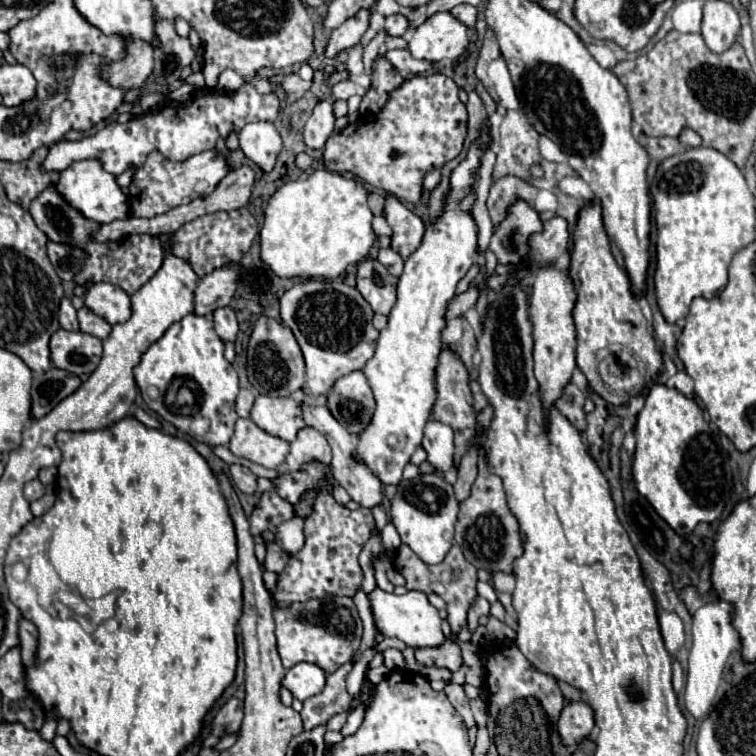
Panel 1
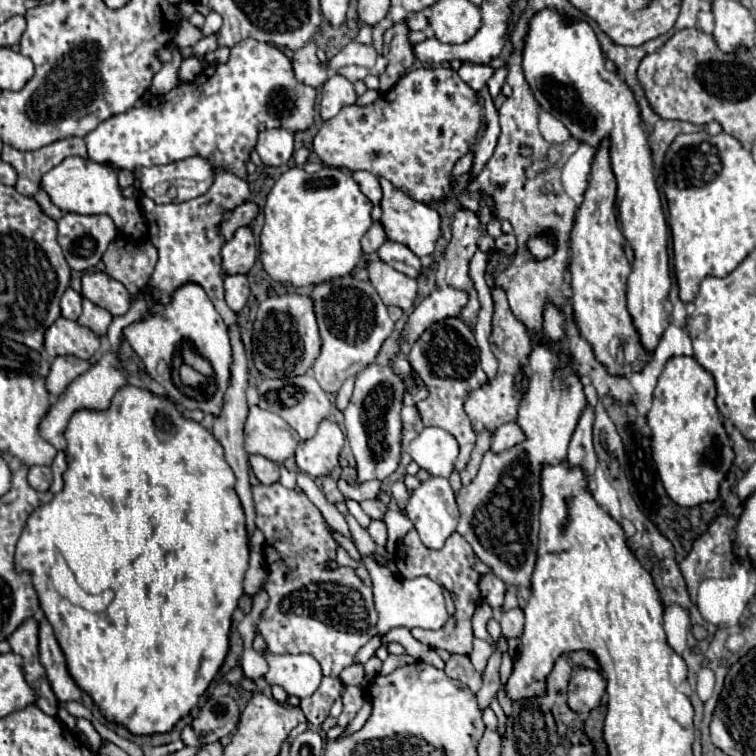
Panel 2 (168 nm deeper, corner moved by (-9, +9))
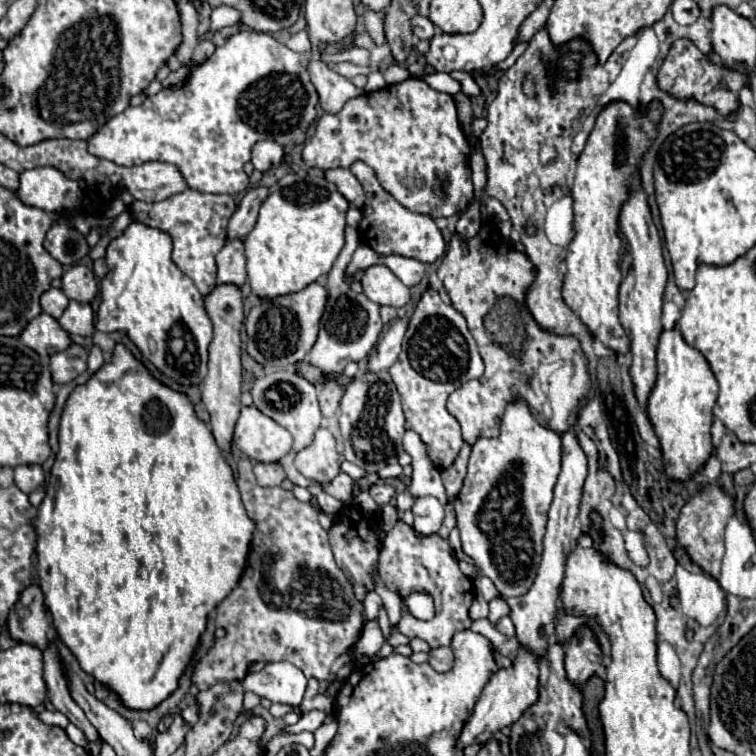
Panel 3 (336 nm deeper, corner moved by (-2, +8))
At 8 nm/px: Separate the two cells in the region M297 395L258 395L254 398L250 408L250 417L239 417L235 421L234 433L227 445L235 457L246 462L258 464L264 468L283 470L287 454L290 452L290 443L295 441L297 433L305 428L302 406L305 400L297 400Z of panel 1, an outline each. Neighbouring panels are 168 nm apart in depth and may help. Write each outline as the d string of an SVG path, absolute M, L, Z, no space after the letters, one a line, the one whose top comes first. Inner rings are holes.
M258 395L250 408L250 419L269 434L291 443L297 433L305 428L302 406L305 400L297 400L297 395Z
M239 417L235 421L234 433L227 447L235 457L246 462L280 470L283 470L290 452L289 442L261 430L250 417Z

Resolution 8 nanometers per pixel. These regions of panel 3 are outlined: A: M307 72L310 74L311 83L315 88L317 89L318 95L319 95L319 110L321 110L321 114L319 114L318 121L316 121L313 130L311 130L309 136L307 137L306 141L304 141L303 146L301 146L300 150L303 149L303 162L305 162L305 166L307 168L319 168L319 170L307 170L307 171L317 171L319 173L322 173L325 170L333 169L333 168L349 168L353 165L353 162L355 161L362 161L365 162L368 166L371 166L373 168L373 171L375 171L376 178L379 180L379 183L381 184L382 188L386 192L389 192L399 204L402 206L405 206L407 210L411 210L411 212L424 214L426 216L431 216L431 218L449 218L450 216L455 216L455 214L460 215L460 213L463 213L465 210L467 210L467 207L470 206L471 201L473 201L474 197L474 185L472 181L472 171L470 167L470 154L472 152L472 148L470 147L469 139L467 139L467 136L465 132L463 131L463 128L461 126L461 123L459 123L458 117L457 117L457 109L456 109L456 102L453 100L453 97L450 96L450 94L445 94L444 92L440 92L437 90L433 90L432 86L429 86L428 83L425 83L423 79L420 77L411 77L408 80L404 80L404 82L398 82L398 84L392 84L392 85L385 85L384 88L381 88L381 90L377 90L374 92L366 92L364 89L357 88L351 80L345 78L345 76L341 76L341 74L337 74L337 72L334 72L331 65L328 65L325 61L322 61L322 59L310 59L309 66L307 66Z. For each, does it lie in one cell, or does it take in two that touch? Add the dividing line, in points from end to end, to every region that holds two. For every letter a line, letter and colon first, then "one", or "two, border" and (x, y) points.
A: two, border (365, 93), (352, 97), (338, 111), (321, 112)

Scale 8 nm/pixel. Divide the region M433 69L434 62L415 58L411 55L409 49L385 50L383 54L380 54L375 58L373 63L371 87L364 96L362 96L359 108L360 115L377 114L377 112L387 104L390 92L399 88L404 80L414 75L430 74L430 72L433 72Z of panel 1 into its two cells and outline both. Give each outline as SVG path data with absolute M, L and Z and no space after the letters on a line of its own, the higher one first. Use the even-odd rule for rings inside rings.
M409 49L385 50L383 54L391 62L391 65L406 79L414 75L430 74L434 69L434 62L415 58L411 55Z
M384 54L375 58L371 76L371 87L362 96L360 103L360 115L377 114L387 104L390 92L399 88L406 80Z

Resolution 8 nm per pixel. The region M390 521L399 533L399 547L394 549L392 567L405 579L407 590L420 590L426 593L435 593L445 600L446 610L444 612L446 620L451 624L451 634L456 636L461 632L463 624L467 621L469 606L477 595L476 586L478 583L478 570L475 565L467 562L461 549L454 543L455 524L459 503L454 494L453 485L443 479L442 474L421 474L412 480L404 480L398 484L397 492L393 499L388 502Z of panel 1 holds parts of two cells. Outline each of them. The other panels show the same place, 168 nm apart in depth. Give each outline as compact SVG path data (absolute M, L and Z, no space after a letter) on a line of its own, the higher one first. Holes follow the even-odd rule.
M421 474L412 480L398 484L397 492L388 502L390 521L399 533L400 542L407 544L426 564L439 564L454 545L455 524L459 503L453 485L443 479L442 474Z
M401 543L399 547L393 550L394 556L392 567L405 579L405 588L407 590L420 590L426 593L435 593L445 600L446 610L444 612L446 620L451 624L451 634L456 636L461 632L463 624L467 621L467 612L469 606L475 600L477 595L476 586L478 583L478 570L475 565L467 562L463 556L461 549L456 544L452 545L447 551L444 560L439 564L426 564L419 556L413 553L413 550L407 544Z

